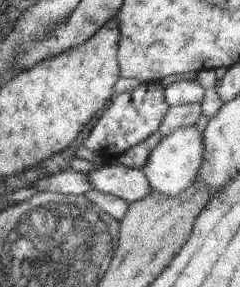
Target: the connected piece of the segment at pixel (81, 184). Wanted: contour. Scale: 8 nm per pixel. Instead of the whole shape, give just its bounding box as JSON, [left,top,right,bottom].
[29,168,93,195]

